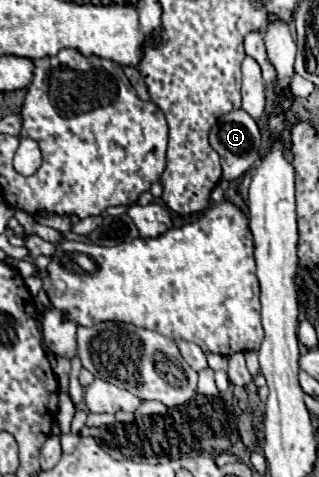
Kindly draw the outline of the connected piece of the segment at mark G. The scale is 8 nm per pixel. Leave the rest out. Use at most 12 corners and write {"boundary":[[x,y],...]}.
{"boundary":[[244,109],[218,117],[210,145],[222,177],[260,159],[258,123]]}

